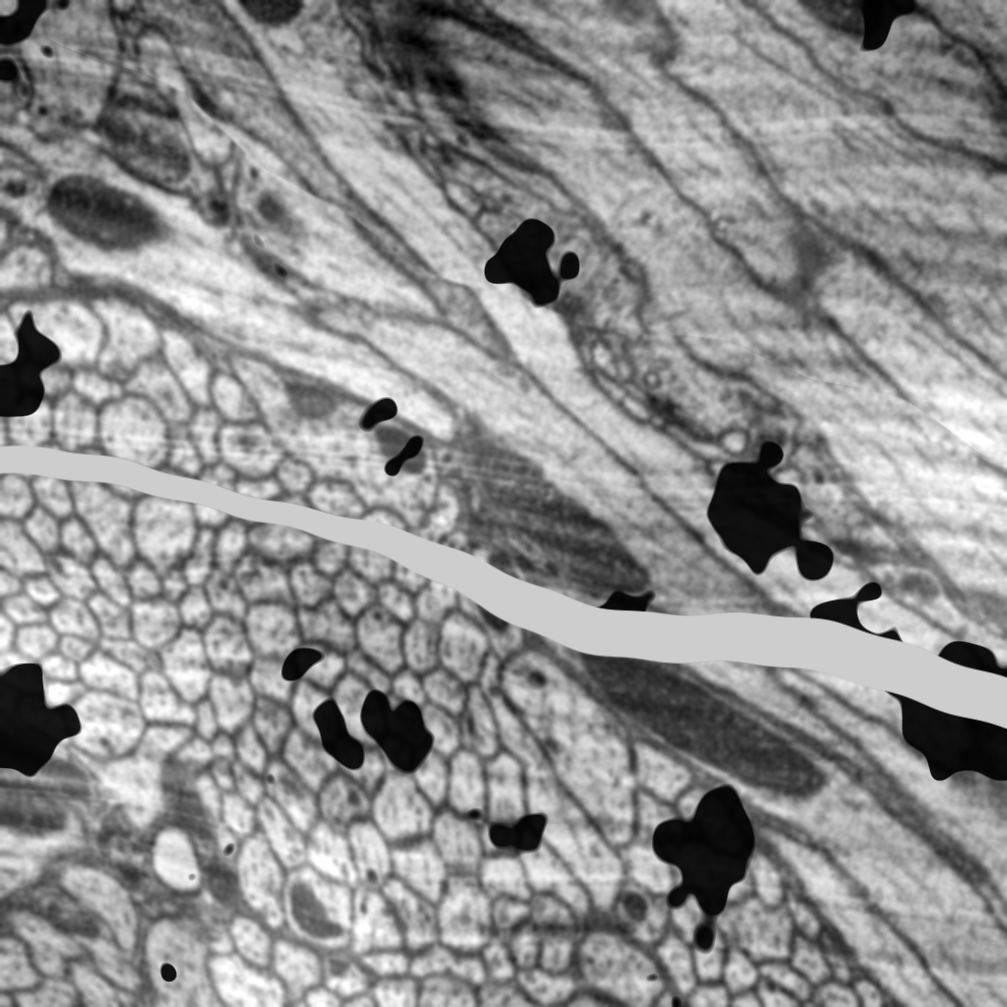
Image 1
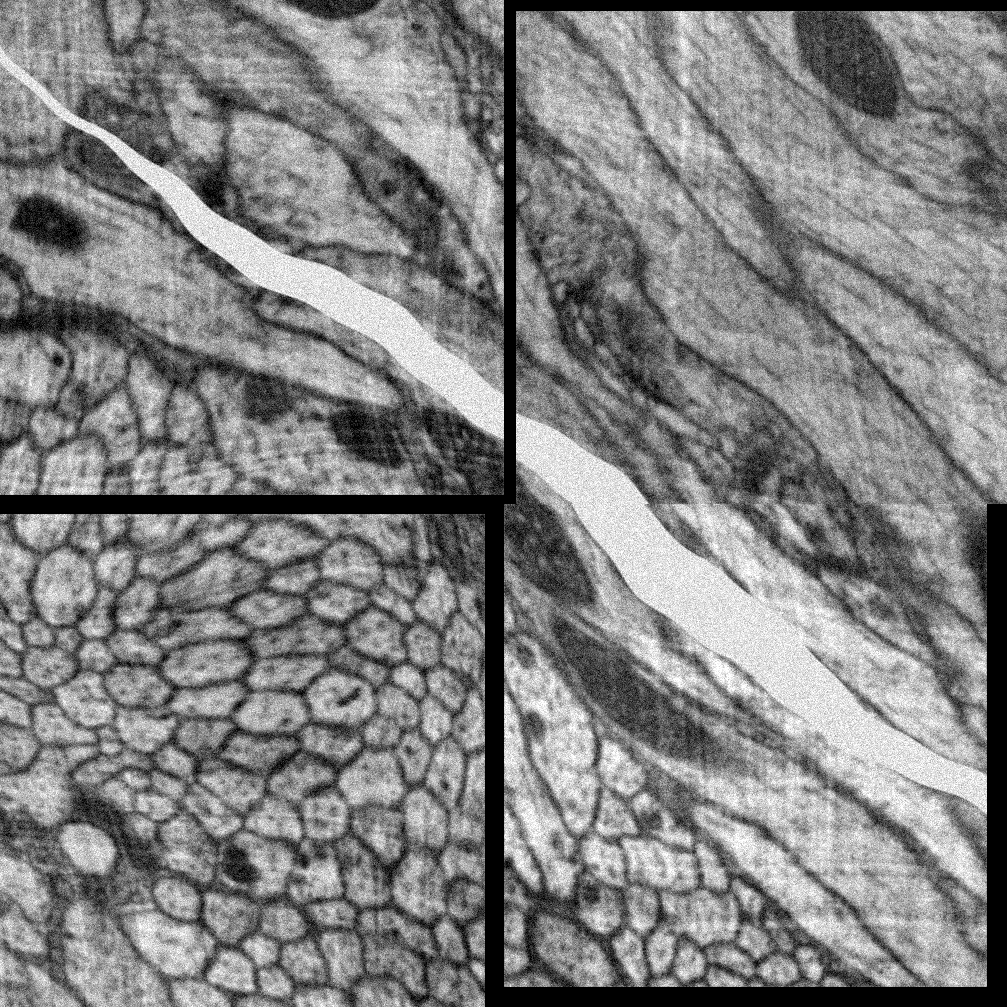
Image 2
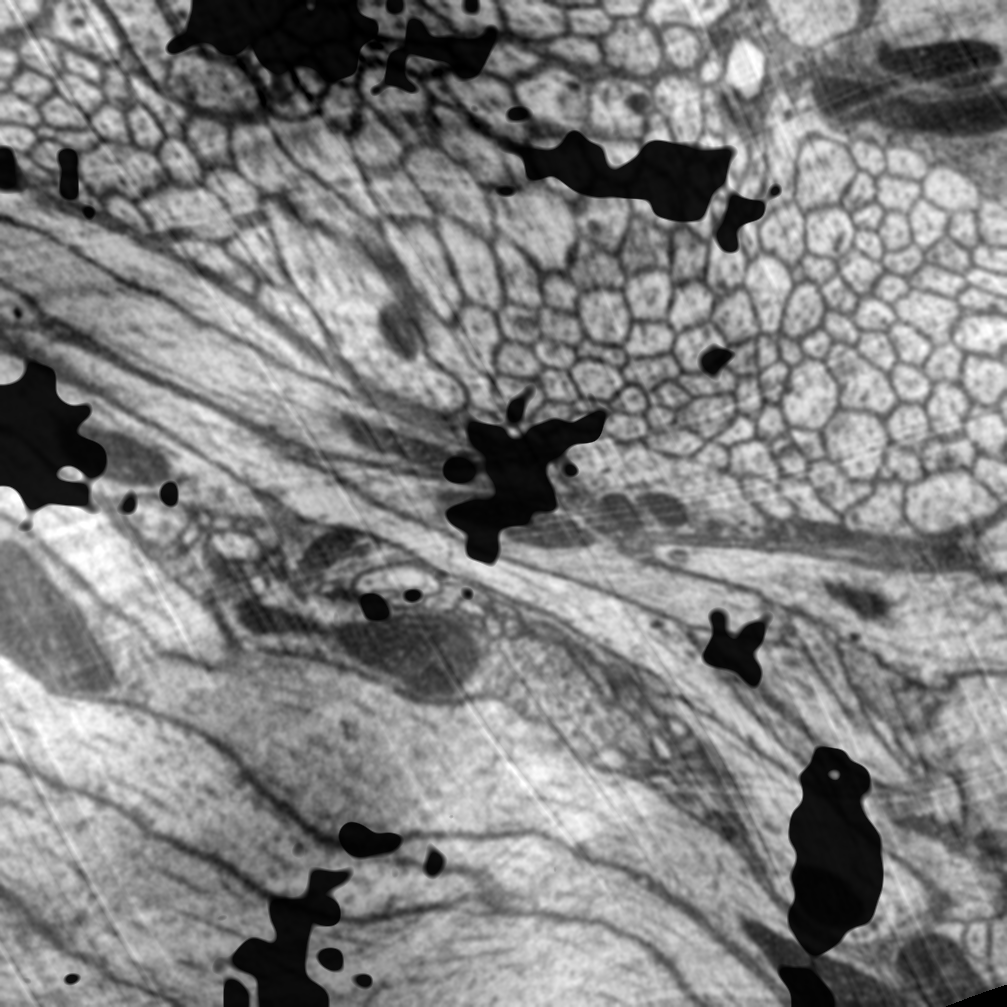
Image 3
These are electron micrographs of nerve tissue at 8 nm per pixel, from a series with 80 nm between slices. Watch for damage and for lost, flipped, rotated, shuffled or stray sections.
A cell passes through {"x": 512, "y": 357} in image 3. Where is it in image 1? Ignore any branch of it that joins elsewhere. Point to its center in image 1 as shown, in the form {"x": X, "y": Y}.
{"x": 444, "y": 689}

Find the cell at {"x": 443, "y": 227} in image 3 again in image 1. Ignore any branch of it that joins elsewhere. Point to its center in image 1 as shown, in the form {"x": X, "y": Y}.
{"x": 467, "y": 791}

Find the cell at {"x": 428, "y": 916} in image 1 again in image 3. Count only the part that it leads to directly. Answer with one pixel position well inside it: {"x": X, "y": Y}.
{"x": 480, "y": 97}

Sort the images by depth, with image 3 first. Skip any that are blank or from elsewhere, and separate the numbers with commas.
3, 2, 1

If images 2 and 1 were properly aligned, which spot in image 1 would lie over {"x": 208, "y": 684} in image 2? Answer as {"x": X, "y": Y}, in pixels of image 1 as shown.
{"x": 275, "y": 666}

